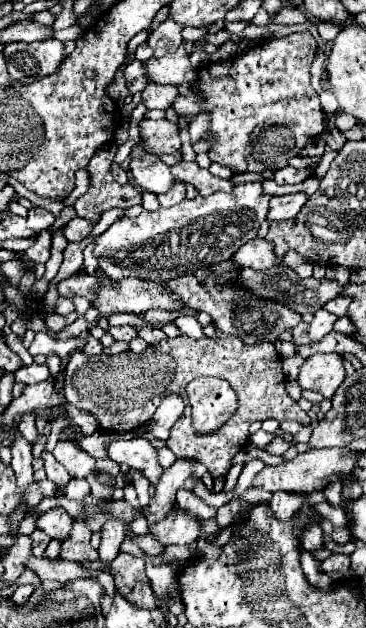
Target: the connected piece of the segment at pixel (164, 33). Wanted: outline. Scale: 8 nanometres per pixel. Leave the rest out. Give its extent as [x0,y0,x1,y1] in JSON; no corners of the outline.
[148,18,183,56]

